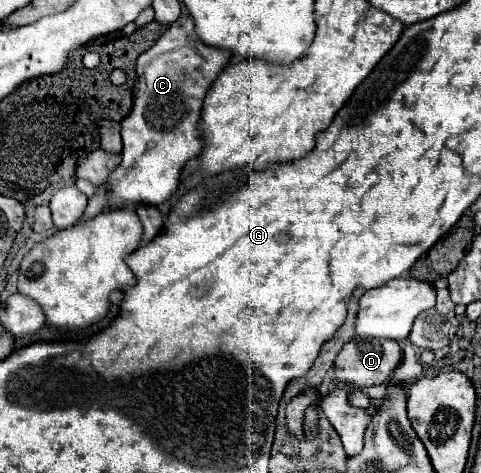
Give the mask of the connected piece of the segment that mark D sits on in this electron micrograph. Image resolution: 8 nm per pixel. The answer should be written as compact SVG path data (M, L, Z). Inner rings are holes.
M353 338L343 346L335 360L335 378L343 382L353 382L355 386L375 386L383 384L389 374L403 362L403 350L395 340L379 340L379 338Z

